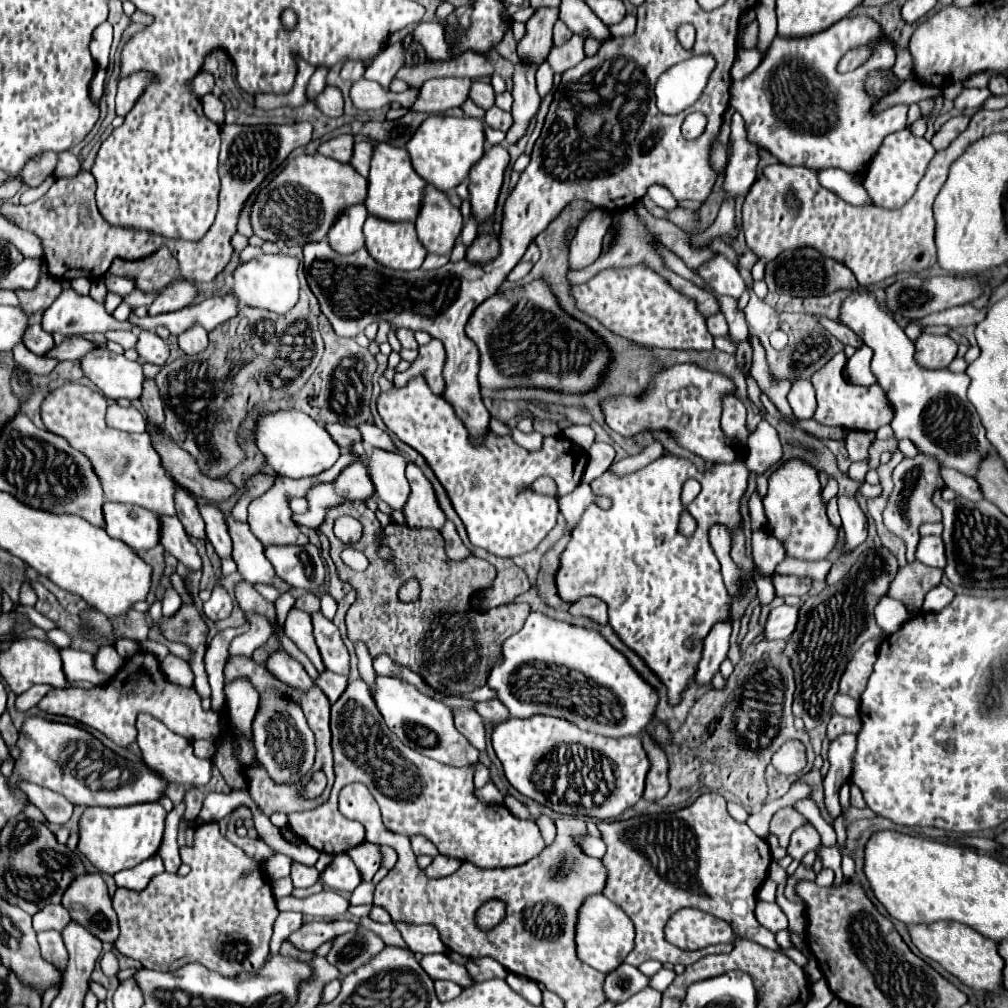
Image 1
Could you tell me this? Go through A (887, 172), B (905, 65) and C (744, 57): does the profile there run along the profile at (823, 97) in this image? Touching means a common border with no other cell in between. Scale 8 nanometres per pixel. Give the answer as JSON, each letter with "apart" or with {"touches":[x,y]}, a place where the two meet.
{"A":{"touches":[878,152]},"B":{"touches":[895,57]},"C":{"touches":[750,74]}}

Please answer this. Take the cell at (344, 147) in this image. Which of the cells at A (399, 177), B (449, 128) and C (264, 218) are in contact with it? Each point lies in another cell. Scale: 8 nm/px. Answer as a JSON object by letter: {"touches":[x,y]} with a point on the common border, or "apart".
{"A":"apart","B":"apart","C":{"touches":[332,158]}}

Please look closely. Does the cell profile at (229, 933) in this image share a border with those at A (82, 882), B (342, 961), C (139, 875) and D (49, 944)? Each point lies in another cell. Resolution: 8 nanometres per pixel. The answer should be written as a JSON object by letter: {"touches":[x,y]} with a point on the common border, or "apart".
{"A":{"touches":[117,919]},"B":"apart","C":{"touches":[144,888]},"D":"apart"}

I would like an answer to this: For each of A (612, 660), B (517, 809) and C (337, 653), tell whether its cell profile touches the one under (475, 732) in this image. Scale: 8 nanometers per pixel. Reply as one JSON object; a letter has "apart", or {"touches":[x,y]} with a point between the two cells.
{"A":"apart","B":"apart","C":"apart"}

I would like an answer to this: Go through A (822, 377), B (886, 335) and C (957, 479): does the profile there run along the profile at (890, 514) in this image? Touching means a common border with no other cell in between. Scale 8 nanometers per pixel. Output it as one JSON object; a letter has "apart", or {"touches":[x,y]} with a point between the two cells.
{"A":"apart","B":{"touches":[931,456]},"C":{"touches":[940,476]}}

